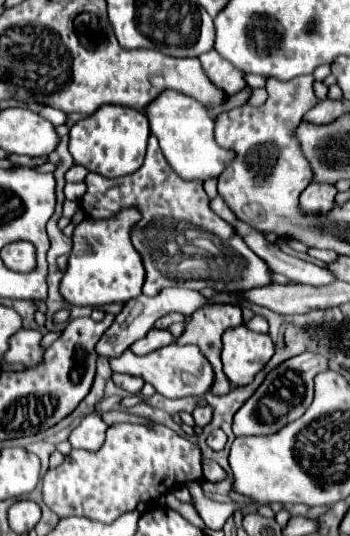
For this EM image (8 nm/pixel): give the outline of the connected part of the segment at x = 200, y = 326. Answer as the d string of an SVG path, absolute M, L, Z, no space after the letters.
M213 302L213 306L205 306L205 310L191 314L185 322L183 334L177 338L177 344L199 346L205 358L213 364L215 384L211 386L211 392L215 396L225 396L231 390L221 366L221 334L241 322L241 306L217 306L217 302Z

